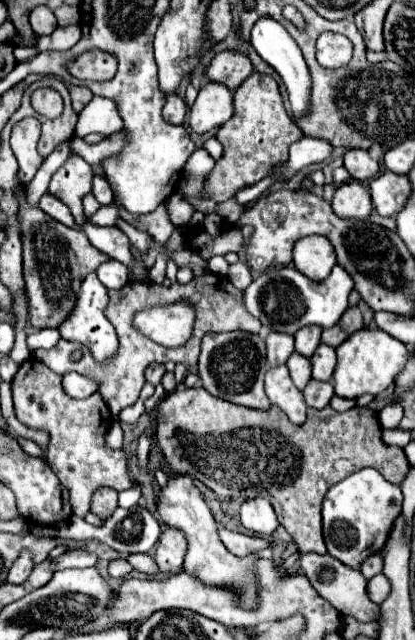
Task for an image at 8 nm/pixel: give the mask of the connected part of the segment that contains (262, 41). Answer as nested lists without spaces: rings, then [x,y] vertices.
[[[263,17],[257,21],[257,25],[253,25],[251,29],[251,43],[257,51],[257,55],[269,63],[281,77],[281,81],[285,83],[285,89],[289,93],[289,101],[291,101],[291,111],[295,117],[305,117],[311,113],[311,105],[309,105],[309,99],[311,99],[311,75],[309,75],[309,69],[307,69],[307,63],[301,55],[301,49],[297,47],[297,43],[293,41],[293,37],[287,33],[287,29],[277,23],[275,19],[271,17]]]

